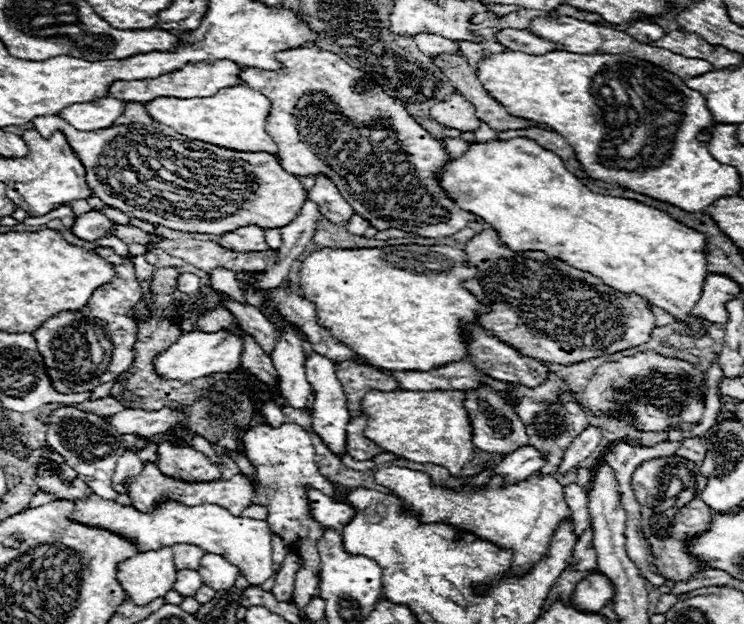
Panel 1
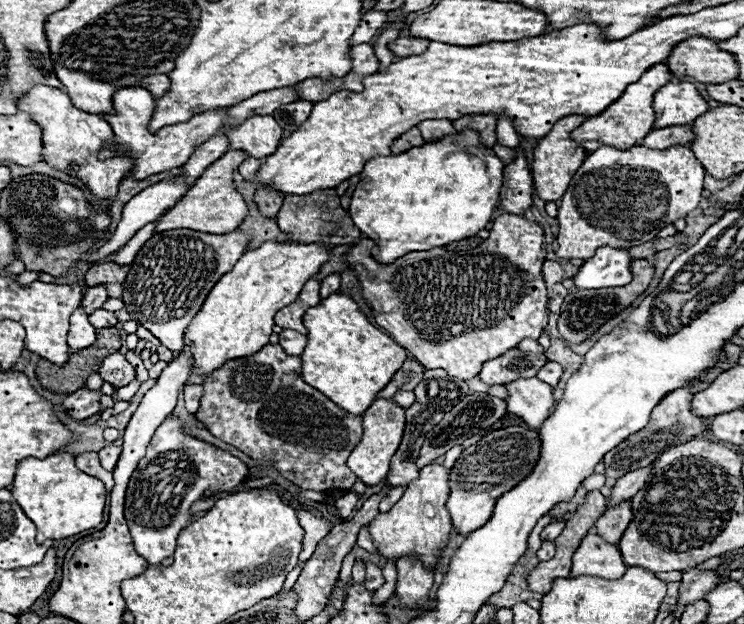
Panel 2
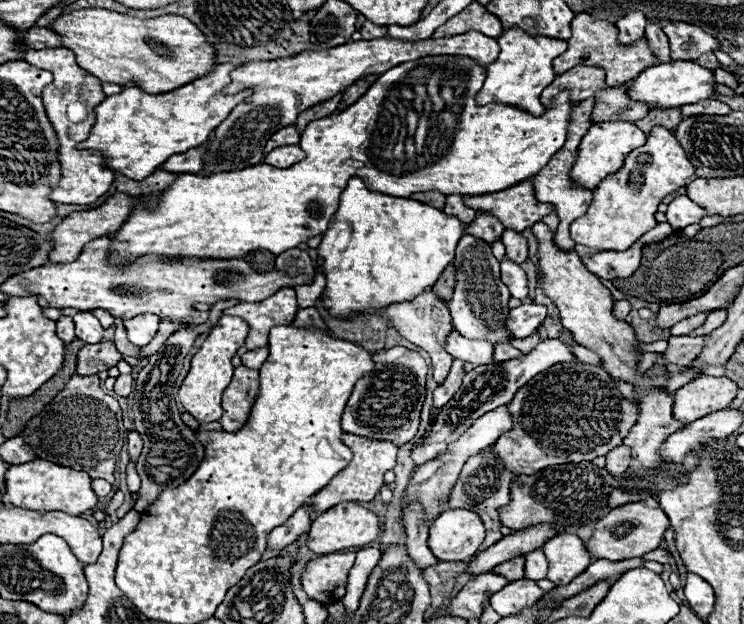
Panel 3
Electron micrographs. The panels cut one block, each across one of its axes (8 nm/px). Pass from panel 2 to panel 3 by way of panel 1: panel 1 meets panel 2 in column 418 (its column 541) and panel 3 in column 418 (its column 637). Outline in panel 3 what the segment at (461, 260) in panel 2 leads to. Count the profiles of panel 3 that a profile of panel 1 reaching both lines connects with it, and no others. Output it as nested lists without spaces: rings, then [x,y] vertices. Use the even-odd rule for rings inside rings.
[[[422,292],[418,294],[412,302],[400,302],[400,304],[390,304],[386,308],[378,310],[380,316],[386,316],[392,324],[392,328],[396,328],[406,340],[410,340],[412,344],[424,348],[430,358],[432,358],[432,368],[434,368],[434,380],[438,384],[444,382],[444,376],[448,376],[450,366],[452,366],[452,356],[446,352],[446,338],[448,334],[454,330],[452,328],[452,318],[450,318],[450,310],[448,304],[436,294],[436,292]]]

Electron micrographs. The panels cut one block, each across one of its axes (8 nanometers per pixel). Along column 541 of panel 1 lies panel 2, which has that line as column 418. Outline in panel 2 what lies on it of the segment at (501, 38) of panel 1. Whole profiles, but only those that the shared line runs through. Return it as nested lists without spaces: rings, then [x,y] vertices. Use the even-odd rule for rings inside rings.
[[[400,36],[396,38],[394,42],[390,42],[390,50],[400,56],[400,58],[406,58],[406,56],[414,56],[414,54],[422,54],[426,48],[428,48],[430,40],[424,40],[424,38],[414,38],[414,36]]]

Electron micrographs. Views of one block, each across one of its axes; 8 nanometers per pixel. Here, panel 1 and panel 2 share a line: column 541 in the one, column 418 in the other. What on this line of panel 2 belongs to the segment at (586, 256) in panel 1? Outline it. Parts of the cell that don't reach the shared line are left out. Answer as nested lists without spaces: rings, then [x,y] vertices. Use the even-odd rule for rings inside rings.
[[[466,128],[398,156],[368,160],[348,212],[360,232],[376,240],[372,256],[388,264],[408,252],[458,242],[484,230],[500,202],[502,170],[504,162],[482,146],[478,132]]]

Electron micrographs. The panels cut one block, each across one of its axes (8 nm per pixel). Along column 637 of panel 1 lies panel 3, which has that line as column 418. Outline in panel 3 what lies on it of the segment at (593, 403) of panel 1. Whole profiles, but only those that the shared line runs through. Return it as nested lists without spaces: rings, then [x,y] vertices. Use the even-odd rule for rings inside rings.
[[[394,346],[374,354],[376,368],[368,376],[360,378],[344,412],[344,432],[366,436],[372,440],[392,440],[402,446],[410,442],[418,430],[420,410],[426,396],[428,366],[424,358],[408,348]]]

